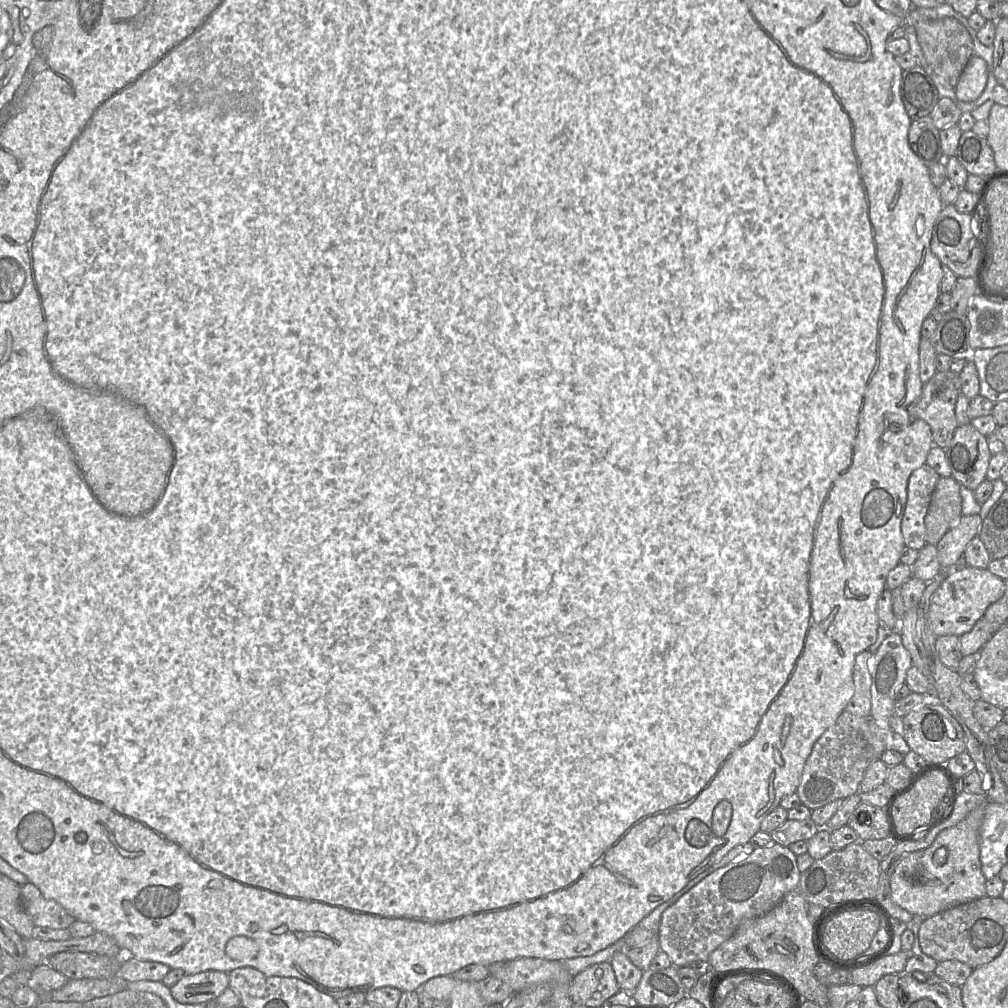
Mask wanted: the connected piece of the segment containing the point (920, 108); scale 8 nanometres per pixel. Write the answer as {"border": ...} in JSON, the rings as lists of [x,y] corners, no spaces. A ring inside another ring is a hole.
{"border":[[[917,65],[902,71],[900,92],[912,121],[930,115],[940,99],[929,74]]]}

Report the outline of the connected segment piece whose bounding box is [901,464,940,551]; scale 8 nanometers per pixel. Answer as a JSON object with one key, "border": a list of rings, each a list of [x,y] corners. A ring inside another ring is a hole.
{"border":[[[929,465],[914,470],[908,479],[907,501],[901,522],[904,544],[916,550],[926,545],[925,516],[939,474]]]}

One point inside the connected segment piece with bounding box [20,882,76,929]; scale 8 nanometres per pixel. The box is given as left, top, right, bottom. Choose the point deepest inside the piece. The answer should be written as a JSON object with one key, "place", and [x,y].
{"place":[43,912]}

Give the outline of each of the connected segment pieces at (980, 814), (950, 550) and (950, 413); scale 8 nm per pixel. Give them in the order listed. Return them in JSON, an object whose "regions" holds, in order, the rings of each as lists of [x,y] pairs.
{"regions":[[[[978,806],[961,822],[941,831],[930,847],[904,855],[890,879],[893,902],[914,916],[931,917],[986,896],[979,846],[984,815],[985,806]]],[[[979,514],[962,515],[959,521],[938,542],[938,559],[943,569],[954,569],[962,563],[969,542],[978,536],[982,524]]],[[[936,372],[923,386],[918,399],[908,406],[909,416],[930,426],[934,446],[941,449],[948,447],[958,427],[955,404],[959,394],[959,374]]]]}

